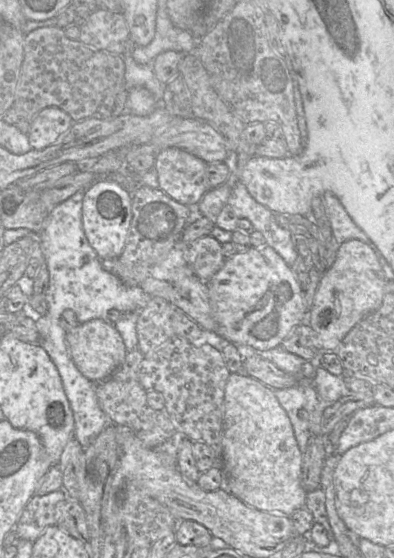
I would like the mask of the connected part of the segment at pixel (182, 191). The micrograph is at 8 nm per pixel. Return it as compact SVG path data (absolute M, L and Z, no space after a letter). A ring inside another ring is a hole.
M167 148L156 156L159 188L175 201L195 208L210 189L207 163L179 148Z

